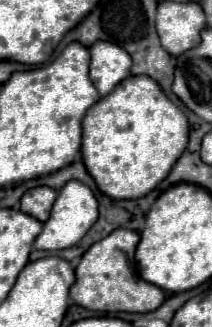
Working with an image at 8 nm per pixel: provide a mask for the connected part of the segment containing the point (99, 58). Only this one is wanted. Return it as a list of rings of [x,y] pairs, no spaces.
[[[94,43],[90,47],[90,79],[100,91],[100,95],[108,95],[122,79],[130,75],[132,59],[116,43]]]

